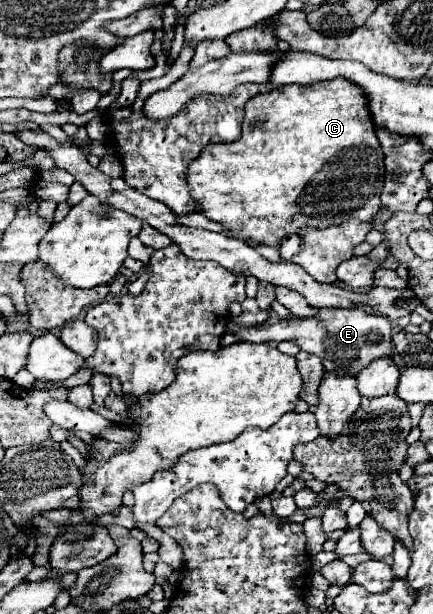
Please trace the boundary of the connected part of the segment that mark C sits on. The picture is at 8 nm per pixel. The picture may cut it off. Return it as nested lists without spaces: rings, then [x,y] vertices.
[[[335,78],[335,80],[325,80],[325,82],[315,82],[307,86],[279,86],[279,90],[271,92],[261,92],[255,98],[251,98],[245,104],[245,128],[239,140],[229,142],[229,144],[209,144],[203,148],[203,152],[189,164],[187,168],[187,186],[191,190],[191,198],[197,202],[197,212],[205,214],[209,220],[221,224],[231,236],[241,238],[241,240],[255,240],[257,244],[269,246],[279,250],[281,240],[289,234],[297,234],[301,228],[327,228],[331,224],[341,224],[349,218],[359,218],[363,222],[373,220],[381,208],[381,190],[383,190],[383,180],[385,180],[385,166],[383,166],[383,150],[381,144],[375,136],[375,126],[371,126],[367,118],[367,102],[363,102],[363,96],[351,82],[345,78]]]

